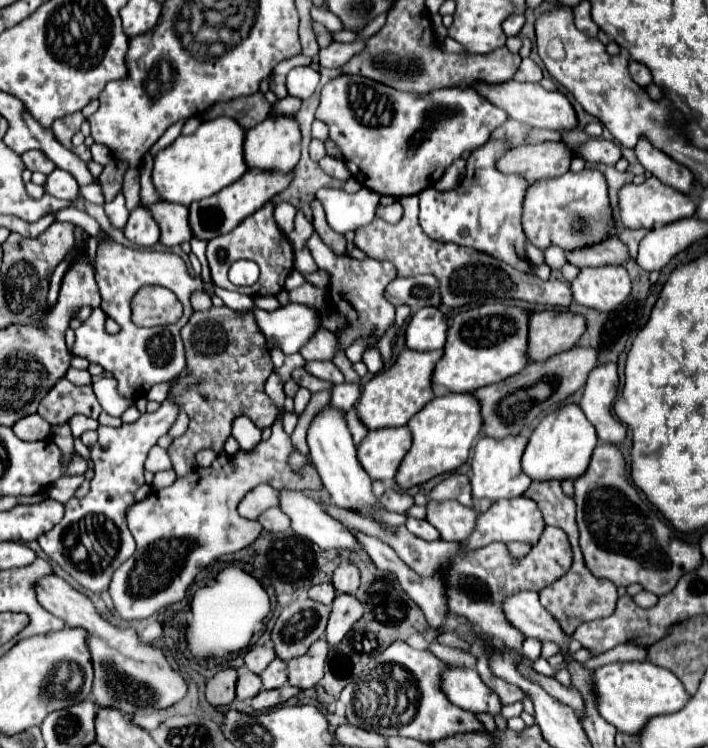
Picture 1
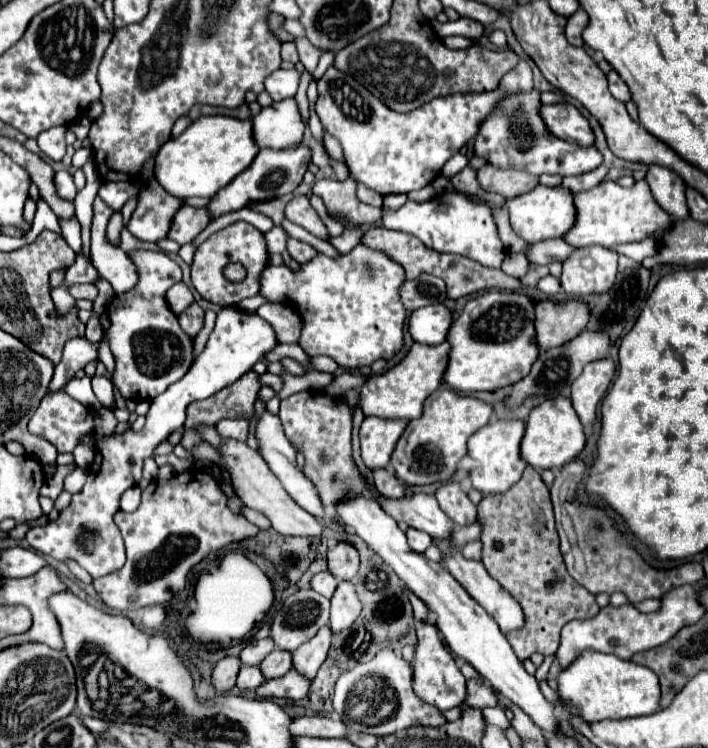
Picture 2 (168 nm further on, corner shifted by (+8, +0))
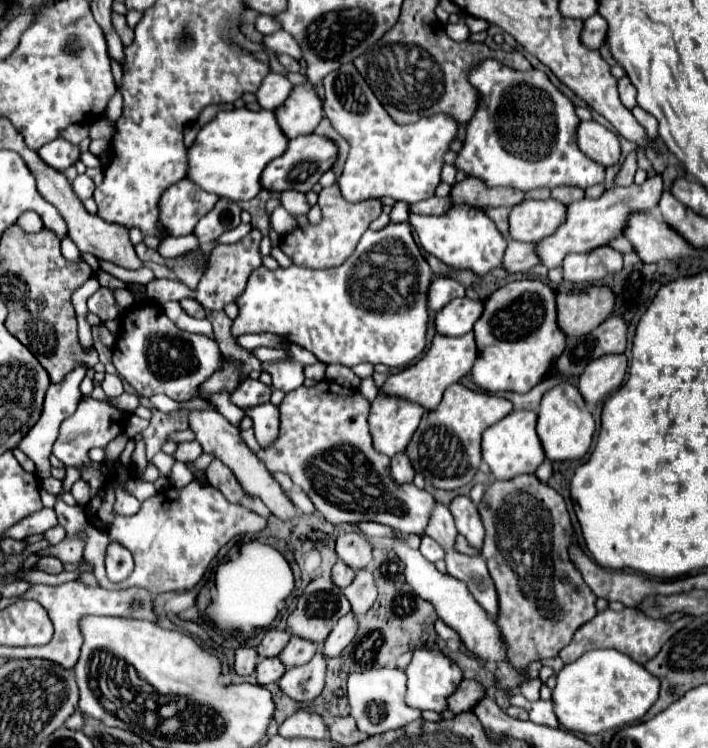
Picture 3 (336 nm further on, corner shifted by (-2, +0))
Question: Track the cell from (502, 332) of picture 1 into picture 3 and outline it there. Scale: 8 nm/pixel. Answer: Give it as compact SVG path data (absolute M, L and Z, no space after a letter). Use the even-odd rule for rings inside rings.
M514 280L498 288L484 304L482 318L474 324L478 358L472 368L474 384L484 392L518 392L524 394L532 390L550 372L554 362L566 348L566 336L556 320L556 292L542 280Z

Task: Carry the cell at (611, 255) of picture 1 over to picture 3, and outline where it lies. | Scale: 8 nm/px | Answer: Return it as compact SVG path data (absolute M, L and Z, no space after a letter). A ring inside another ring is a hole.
M510 240L508 248L504 252L504 260L502 260L502 268L508 274L520 274L520 272L528 272L532 266L536 266L540 260L536 258L534 252L534 244L524 244L524 242L516 242Z

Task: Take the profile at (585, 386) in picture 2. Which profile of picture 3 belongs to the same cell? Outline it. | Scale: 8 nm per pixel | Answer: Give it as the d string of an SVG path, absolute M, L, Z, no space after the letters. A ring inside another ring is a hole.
M606 354L590 362L590 366L586 366L578 382L578 390L584 396L584 400L588 404L596 404L614 390L618 390L626 374L626 366L628 364L624 354Z

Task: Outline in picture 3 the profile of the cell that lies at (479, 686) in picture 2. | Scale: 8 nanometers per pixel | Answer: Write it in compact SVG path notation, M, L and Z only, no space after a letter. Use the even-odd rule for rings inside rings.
M462 680L458 684L458 690L454 690L454 694L450 696L450 702L448 702L448 710L454 712L454 714L460 714L460 712L466 712L470 708L474 708L474 704L484 698L484 690L478 682L474 680Z

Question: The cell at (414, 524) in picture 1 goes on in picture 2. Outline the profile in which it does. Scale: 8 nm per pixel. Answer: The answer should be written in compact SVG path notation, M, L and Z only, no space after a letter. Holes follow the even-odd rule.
M408 528L406 536L408 536L410 548L416 550L416 552L424 552L430 546L430 542L432 542L432 538L426 532L420 532L420 530L414 530L414 528Z

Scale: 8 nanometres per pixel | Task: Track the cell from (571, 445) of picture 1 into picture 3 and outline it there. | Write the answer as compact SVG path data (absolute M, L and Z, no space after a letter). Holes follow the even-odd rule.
M560 382L542 396L536 430L548 460L572 460L582 458L588 452L594 434L594 418L584 404L582 394L578 394L578 388L570 382Z

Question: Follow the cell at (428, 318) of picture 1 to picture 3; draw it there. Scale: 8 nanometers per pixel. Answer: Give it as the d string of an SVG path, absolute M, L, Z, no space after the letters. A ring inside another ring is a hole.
M456 298L436 314L436 330L444 336L462 336L472 330L474 322L482 316L484 302L470 298Z

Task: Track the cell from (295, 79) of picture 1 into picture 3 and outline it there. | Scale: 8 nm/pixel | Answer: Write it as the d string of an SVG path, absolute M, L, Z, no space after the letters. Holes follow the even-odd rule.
M270 72L264 80L262 80L262 86L258 88L256 92L256 98L258 98L258 104L266 110L276 110L290 94L290 80L284 78L282 74L276 74L276 72Z

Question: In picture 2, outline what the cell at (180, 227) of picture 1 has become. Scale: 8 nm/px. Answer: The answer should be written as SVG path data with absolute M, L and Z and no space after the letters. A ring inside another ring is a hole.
M182 206L176 214L176 218L172 218L172 226L168 232L170 240L176 240L180 246L192 242L192 238L196 234L200 234L206 226L208 226L208 212L204 208L190 208L190 206Z

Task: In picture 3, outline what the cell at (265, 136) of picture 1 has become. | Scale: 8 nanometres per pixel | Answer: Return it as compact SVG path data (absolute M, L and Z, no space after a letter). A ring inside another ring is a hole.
M304 82L296 84L282 106L276 110L278 124L288 138L296 138L302 134L312 134L318 122L322 120L322 100L314 88L314 84Z

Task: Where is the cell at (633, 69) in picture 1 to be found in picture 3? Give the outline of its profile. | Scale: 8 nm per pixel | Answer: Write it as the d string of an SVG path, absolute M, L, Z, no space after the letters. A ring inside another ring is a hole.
M624 76L624 78L618 80L618 92L620 92L622 104L624 104L628 110L632 110L632 108L636 106L636 88L634 88L634 84L630 82L628 76Z

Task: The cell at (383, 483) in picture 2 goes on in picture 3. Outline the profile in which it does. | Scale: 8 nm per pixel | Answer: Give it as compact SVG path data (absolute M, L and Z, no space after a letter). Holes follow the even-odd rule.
M400 452L398 456L392 458L392 476L398 484L412 482L414 478L414 468L410 466L410 460L406 458L406 452Z

